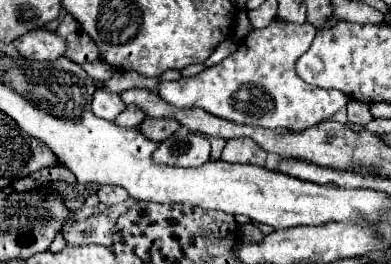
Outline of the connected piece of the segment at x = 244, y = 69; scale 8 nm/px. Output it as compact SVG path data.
M272 22L262 30L254 30L240 48L220 64L204 72L172 82L160 82L158 94L164 102L176 108L202 108L212 116L228 118L238 124L260 128L286 128L292 132L306 130L332 118L346 106L346 94L306 84L296 74L296 60L308 50L316 36L312 24Z

